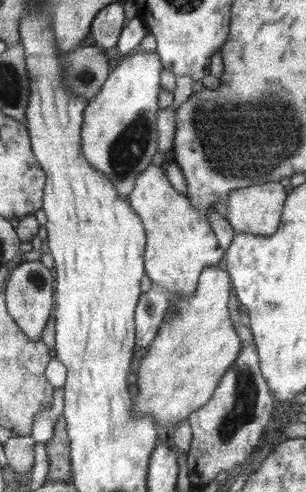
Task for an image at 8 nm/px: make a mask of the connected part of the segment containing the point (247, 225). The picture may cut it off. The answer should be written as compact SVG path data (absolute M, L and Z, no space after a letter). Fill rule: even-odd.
M278 182L234 189L224 200L225 219L235 233L271 236L278 229L286 195Z

